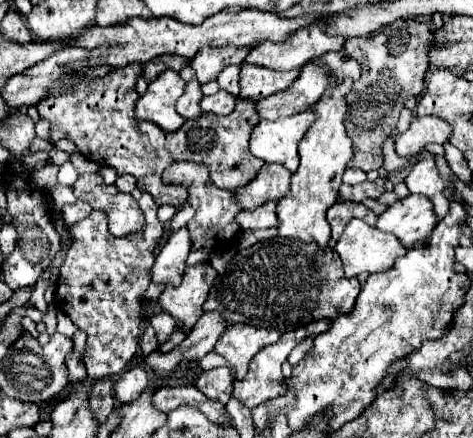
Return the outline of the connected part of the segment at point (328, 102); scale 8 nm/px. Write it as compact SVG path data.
M345 81L337 87L329 87L317 107L313 111L319 115L317 123L309 127L305 137L299 143L299 155L301 155L301 165L291 177L291 191L277 203L277 217L279 217L279 227L277 233L279 237L287 239L301 239L301 241L315 241L321 249L329 247L331 241L331 227L325 219L327 209L337 203L337 191L341 185L343 171L347 163L351 161L351 139L347 137L345 131L345 95L349 93L351 83Z

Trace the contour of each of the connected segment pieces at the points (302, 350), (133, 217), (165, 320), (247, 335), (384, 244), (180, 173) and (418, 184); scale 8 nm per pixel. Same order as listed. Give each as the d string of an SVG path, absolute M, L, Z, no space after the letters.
M305 339L303 343L299 343L299 345L291 351L291 355L289 355L289 363L291 363L291 365L297 365L309 351L311 351L311 339Z
M83 173L73 185L75 197L85 201L93 209L101 209L109 215L109 231L117 237L123 233L139 233L145 225L145 217L129 193L121 193L115 185L105 185L99 173Z
M159 313L159 315L155 315L155 317L151 319L151 325L153 325L155 333L157 333L157 341L159 341L159 345L165 343L165 341L169 339L169 335L177 329L175 319L173 319L171 315L167 315L167 313Z
M253 325L229 327L215 345L215 351L223 355L235 369L235 379L245 379L251 359L269 343L277 343L281 337L275 329L259 329Z
M351 219L349 225L345 227L341 239L335 245L335 251L339 253L343 267L345 267L345 277L357 277L359 273L379 273L387 271L393 267L395 259L405 255L405 247L399 243L399 239L391 233L383 233L377 227L367 225L361 219Z
M173 161L163 171L163 181L167 185L185 187L187 193L189 193L187 201L195 209L195 217L187 223L189 237L191 237L191 243L193 243L191 251L211 249L211 247L215 247L217 239L231 239L239 233L239 225L233 219L241 211L241 205L231 191L219 189L219 187L213 185L213 181L209 177L209 169L205 165L197 165L197 163L189 163L189 161Z
M429 157L429 159L421 159L417 161L409 175L405 177L405 183L409 187L411 193L417 193L417 195L425 195L429 197L433 203L435 203L435 215L439 219L443 219L449 211L449 199L443 195L443 189L447 189L447 181L443 181L439 177L439 171L437 171L437 165L435 165L435 159Z

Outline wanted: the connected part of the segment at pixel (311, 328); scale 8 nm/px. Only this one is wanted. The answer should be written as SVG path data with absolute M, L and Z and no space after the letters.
M313 321L313 323L299 329L299 341L305 339L305 337L311 337L311 335L319 335L327 329L329 329L329 321Z

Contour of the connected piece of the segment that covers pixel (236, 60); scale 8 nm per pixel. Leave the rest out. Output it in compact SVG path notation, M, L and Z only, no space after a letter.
M253 43L249 47L239 47L235 51L235 47L203 47L193 59L191 59L191 67L195 71L195 77L201 83L207 83L211 79L215 79L219 75L219 71L227 65L241 65L245 61L245 57L249 55L249 51L253 47L257 47L259 43Z

